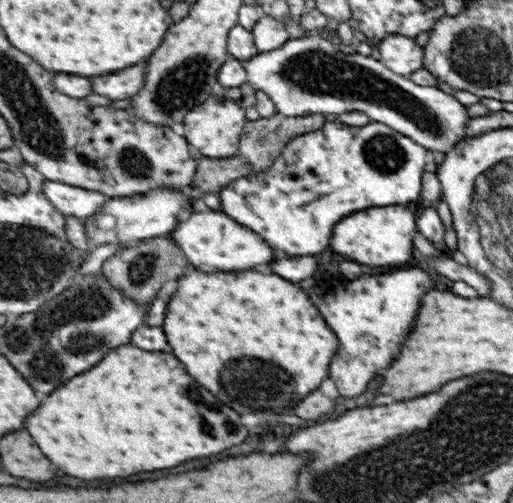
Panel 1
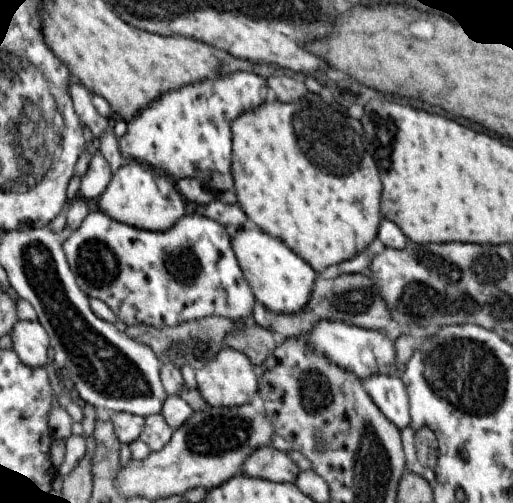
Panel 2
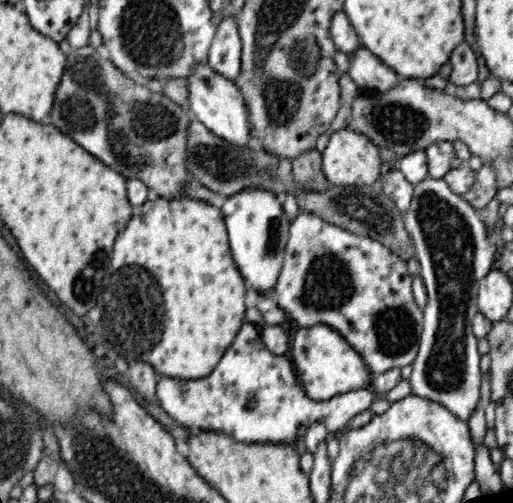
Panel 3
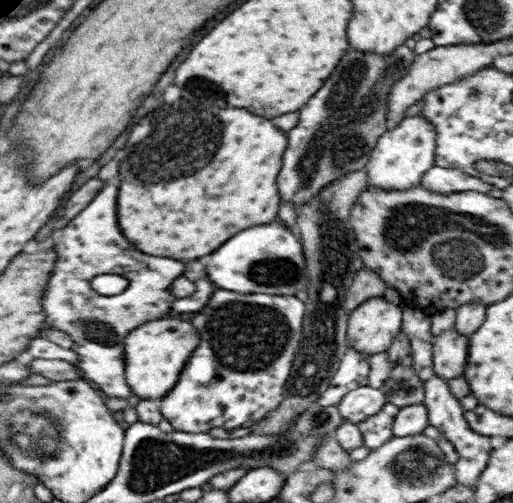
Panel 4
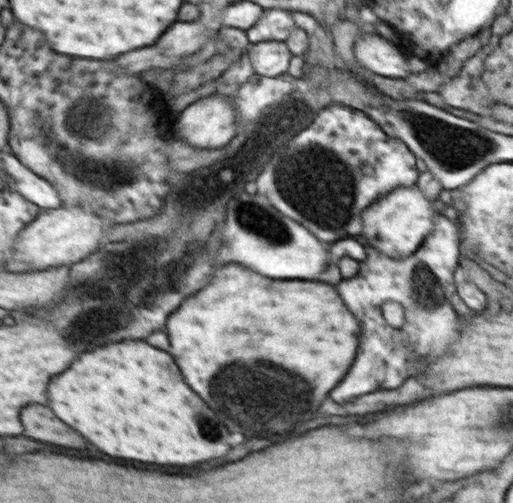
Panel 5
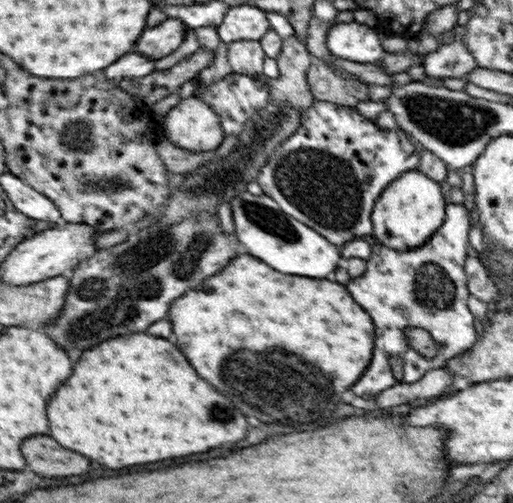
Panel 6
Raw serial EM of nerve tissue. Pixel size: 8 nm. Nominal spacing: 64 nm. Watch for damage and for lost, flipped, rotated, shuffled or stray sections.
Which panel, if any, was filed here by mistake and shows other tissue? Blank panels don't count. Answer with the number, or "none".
none

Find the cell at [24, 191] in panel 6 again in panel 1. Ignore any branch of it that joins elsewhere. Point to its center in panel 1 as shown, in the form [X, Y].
[72, 202]

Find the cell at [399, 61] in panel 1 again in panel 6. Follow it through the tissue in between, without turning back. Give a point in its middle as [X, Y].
[352, 42]

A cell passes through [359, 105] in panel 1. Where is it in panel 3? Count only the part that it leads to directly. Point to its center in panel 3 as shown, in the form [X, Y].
[453, 250]

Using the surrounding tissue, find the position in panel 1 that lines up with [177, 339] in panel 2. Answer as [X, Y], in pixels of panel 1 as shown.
[276, 135]

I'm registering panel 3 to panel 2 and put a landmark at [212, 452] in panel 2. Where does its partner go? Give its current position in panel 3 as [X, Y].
[405, 109]

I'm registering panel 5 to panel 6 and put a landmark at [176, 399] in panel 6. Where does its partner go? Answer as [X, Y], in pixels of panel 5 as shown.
[173, 410]

